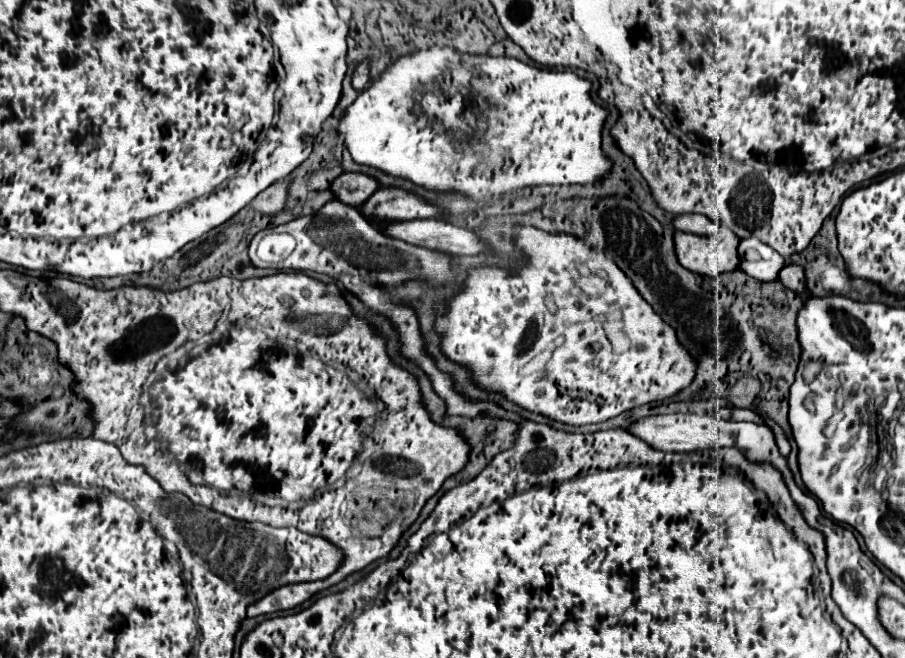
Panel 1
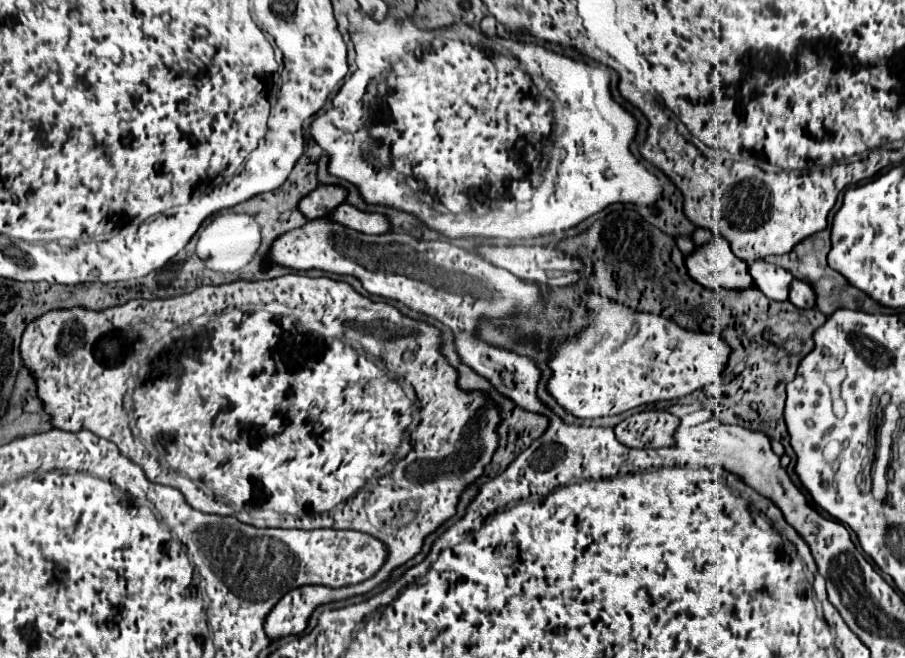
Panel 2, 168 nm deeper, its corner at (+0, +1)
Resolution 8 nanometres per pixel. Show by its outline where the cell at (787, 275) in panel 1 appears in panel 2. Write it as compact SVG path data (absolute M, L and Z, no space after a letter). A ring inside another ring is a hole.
M794 279L790 285L790 297L788 297L796 307L806 309L806 307L814 307L814 289L810 283L802 281L802 279Z

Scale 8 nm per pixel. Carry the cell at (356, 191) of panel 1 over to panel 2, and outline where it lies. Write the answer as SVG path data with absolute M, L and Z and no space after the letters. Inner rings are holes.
M320 185L300 201L300 211L304 211L306 219L330 215L338 205L346 201L346 197L348 191L340 185Z

